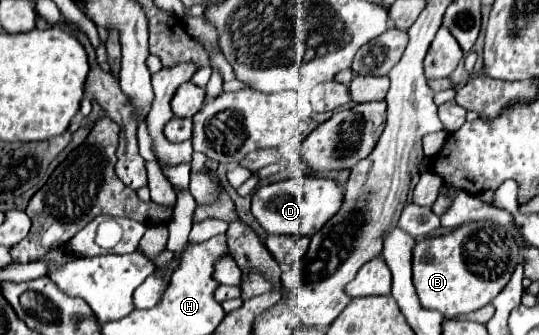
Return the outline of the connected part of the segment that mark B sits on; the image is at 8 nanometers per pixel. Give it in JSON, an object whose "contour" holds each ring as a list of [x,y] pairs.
{"contour":[[[492,221],[468,223],[452,233],[424,239],[412,249],[412,275],[420,305],[442,313],[444,319],[472,313],[502,291],[518,259],[520,253],[512,233]]]}

